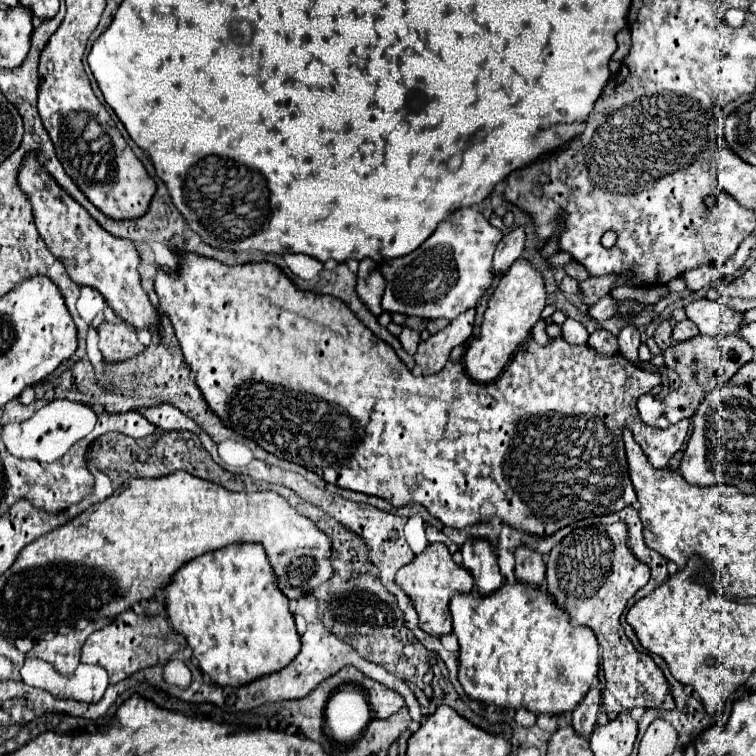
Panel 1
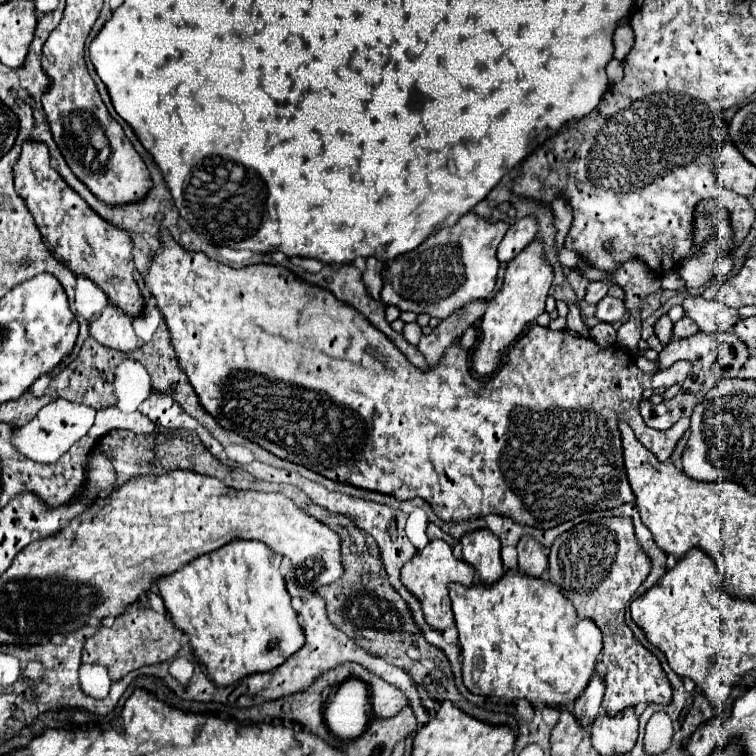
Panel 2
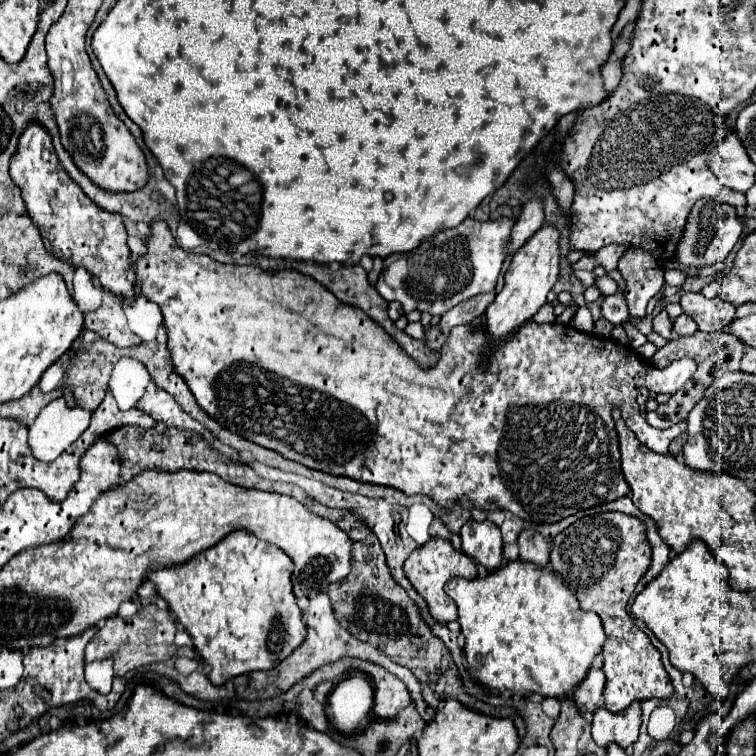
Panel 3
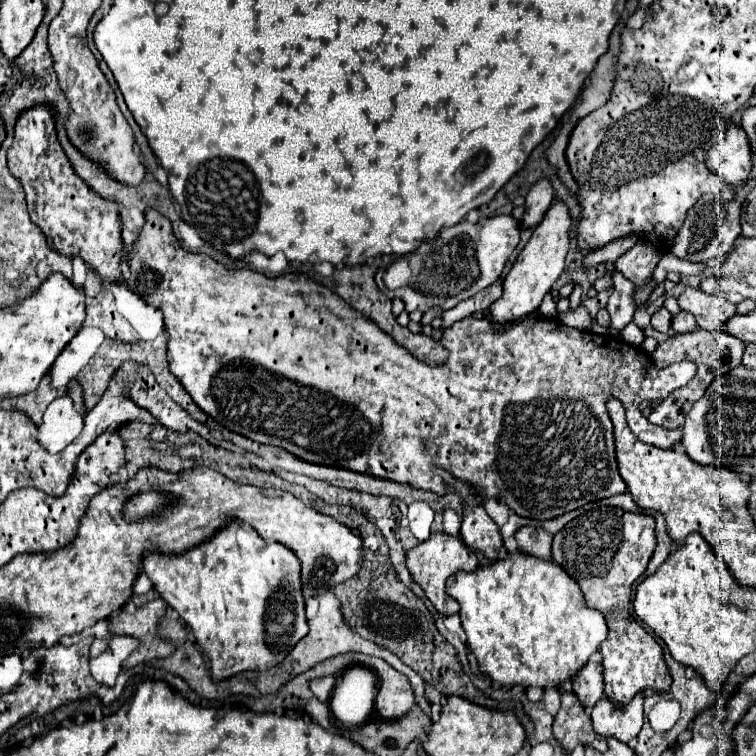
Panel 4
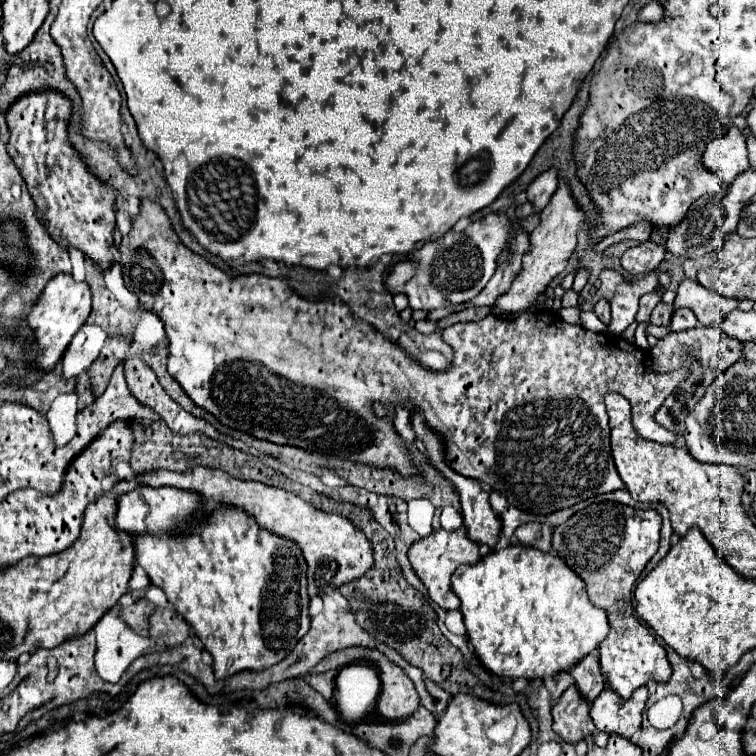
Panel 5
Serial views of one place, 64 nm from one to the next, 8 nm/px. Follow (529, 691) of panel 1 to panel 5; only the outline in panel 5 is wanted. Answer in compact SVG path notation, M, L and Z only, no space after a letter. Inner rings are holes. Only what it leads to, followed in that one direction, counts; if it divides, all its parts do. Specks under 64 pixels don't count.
M514 544L486 554L472 566L458 566L452 574L452 590L462 602L460 612L464 614L468 640L472 642L476 656L484 668L502 678L524 676L528 680L542 680L562 670L570 670L576 660L594 652L608 634L606 612L588 600L584 580L572 572L562 558L540 552L538 548Z

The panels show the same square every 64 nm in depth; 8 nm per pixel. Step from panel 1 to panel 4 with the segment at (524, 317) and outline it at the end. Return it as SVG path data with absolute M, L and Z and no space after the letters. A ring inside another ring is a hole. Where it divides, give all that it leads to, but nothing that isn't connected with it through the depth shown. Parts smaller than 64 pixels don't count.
M554 200L554 204L544 214L542 222L534 228L528 244L518 254L512 270L508 272L508 276L504 280L502 296L490 306L490 316L494 322L504 324L504 322L520 320L540 306L544 294L552 288L552 284L564 272L564 260L570 250L570 234L568 232L572 228L572 224L574 224L574 218L570 216L568 206L562 200Z

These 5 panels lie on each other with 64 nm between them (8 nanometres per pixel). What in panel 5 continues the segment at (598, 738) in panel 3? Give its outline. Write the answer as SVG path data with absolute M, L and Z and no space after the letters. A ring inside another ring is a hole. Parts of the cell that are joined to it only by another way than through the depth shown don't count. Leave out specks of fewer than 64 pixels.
M606 686L600 696L592 702L590 716L598 730L608 734L616 732L620 736L630 738L642 722L642 710L648 700L648 688L638 688L632 698L620 698L610 686Z

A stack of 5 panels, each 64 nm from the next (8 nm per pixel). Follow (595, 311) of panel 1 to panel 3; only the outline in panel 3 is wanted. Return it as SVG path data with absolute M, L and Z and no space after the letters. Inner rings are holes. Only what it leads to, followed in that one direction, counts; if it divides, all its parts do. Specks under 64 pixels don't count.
M601 266L597 267L594 273L596 277L608 274L608 276L612 276L612 279L618 283L618 291L616 294L606 296L606 300L602 302L602 316L604 316L606 320L610 320L614 326L626 324L626 322L630 320L630 312L628 312L628 304L626 304L626 296L624 296L624 286L626 286L626 282L624 282L622 274L620 274L617 269L608 273Z

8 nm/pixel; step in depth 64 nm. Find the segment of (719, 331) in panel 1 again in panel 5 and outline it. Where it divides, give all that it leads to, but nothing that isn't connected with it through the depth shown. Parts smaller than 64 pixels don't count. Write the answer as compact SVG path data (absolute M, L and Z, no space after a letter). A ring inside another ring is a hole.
M684 278L676 288L674 308L690 308L702 326L720 324L728 312L738 306L734 298L726 298L710 288L704 288L698 280Z

